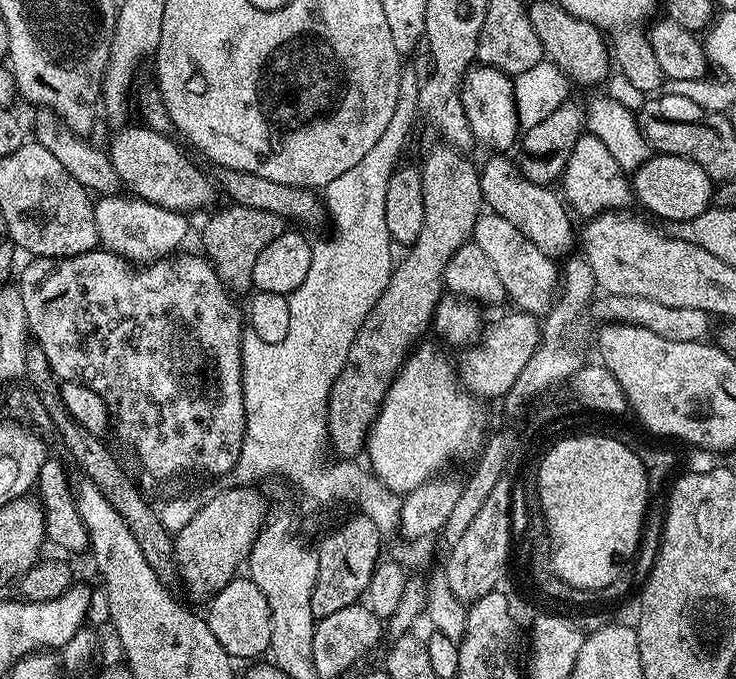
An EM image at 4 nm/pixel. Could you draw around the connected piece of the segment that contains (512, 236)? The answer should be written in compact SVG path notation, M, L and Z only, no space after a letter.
M493 212L483 213L476 220L472 240L494 262L507 299L510 302L512 300L519 311L535 316L547 315L555 304L555 294L560 284L560 272L555 259L543 254L516 226L511 226L510 222Z

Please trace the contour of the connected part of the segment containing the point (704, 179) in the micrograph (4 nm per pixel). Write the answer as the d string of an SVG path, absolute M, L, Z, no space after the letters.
M649 155L642 167L631 173L630 183L635 199L645 208L645 213L653 212L664 220L679 222L698 218L712 204L714 182L698 166L698 162L690 162L686 158L677 156Z

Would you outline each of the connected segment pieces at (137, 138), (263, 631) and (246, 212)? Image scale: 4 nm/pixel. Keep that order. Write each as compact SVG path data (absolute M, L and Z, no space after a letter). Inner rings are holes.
M143 126L135 127L114 133L112 141L106 145L108 161L114 166L121 185L131 195L166 210L193 214L206 207L212 200L212 188L214 192L210 176L192 164L191 158L171 140L171 135Z
M232 579L207 601L206 619L214 638L222 642L222 650L226 650L228 655L237 661L252 662L263 657L270 648L270 606L267 605L262 590L252 580L240 579ZM262 654L263 656L260 656Z
M229 203L228 208L216 212L204 224L200 232L200 244L203 255L214 266L218 278L233 294L245 294L253 291L252 271L254 262L258 262L258 254L274 242L286 230L286 222L278 214L269 214L267 210L250 210L250 206L238 206Z

